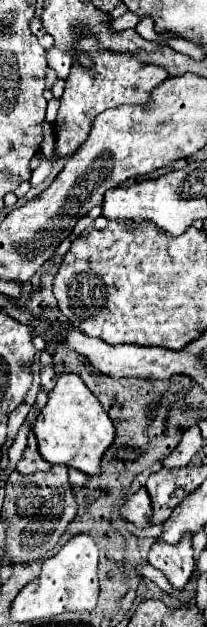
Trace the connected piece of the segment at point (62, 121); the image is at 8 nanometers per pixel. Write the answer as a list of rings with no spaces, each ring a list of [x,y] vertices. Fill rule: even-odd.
[[[84,38],[79,43],[79,48],[91,54],[97,74],[89,74],[83,66],[73,64],[69,78],[65,80],[65,92],[61,96],[61,106],[57,120],[53,124],[55,132],[55,150],[59,158],[69,158],[87,138],[89,126],[97,114],[107,108],[123,106],[123,104],[147,104],[149,94],[155,86],[169,78],[169,74],[159,66],[141,66],[137,64],[135,56],[131,54],[115,54],[109,50],[101,50],[99,44],[91,38]]]

